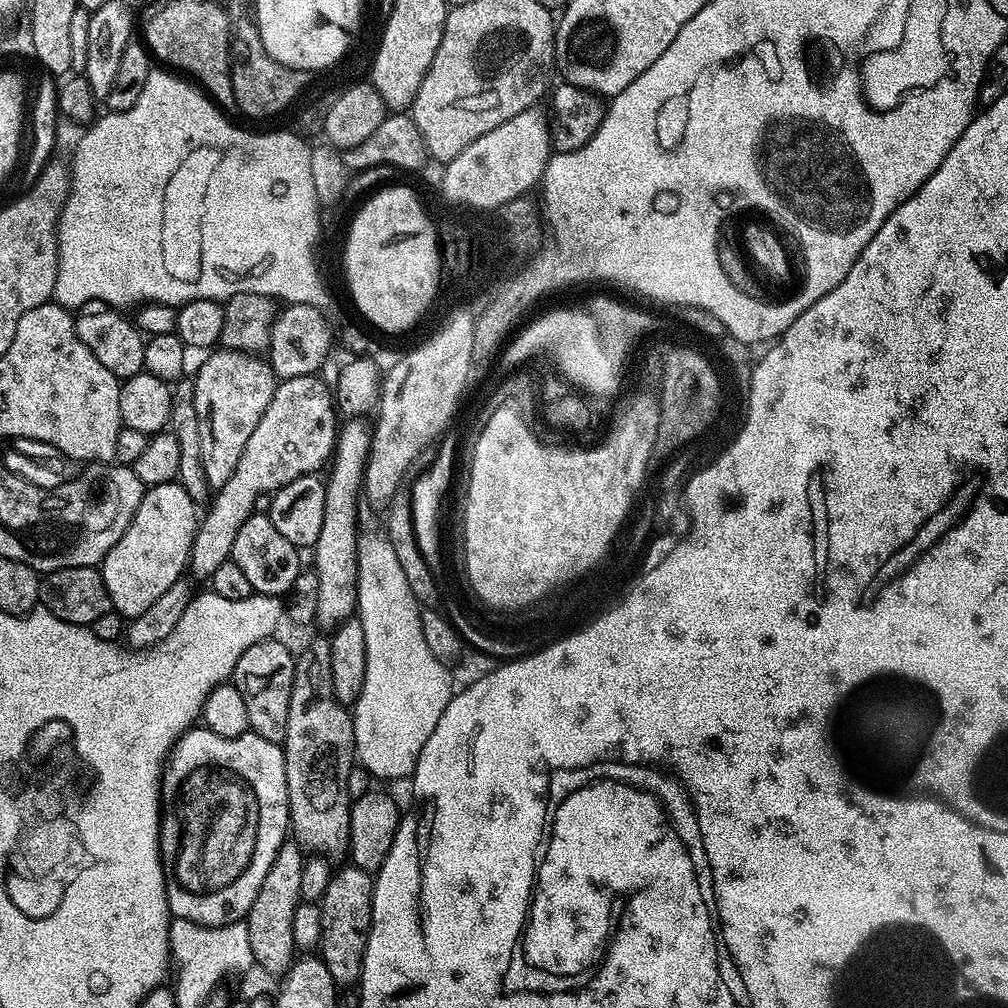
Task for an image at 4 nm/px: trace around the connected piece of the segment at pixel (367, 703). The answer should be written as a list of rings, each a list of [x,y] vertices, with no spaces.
[[[361,535],[356,557],[360,566],[360,573],[356,577],[358,619],[362,630],[366,630],[366,682],[352,712],[356,739],[355,759],[367,770],[369,777],[381,776],[384,780],[407,781],[416,768],[422,746],[426,746],[426,738],[434,734],[434,726],[438,726],[442,710],[446,710],[452,700],[454,687],[452,676],[448,673],[451,671],[449,665],[438,662],[438,658],[430,654],[430,646],[426,646],[420,621],[422,605],[414,598],[410,582],[406,582],[406,574],[402,571],[387,535]]]

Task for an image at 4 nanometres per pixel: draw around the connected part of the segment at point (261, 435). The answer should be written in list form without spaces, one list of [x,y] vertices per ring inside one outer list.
[[[319,375],[299,376],[289,380],[280,380],[274,390],[274,398],[270,398],[270,406],[258,418],[258,426],[254,426],[254,434],[250,434],[246,441],[246,450],[242,450],[242,458],[238,458],[238,466],[234,466],[234,474],[226,478],[226,482],[211,497],[208,513],[203,513],[199,521],[196,537],[192,543],[192,555],[190,557],[190,568],[198,576],[211,578],[214,570],[222,566],[232,554],[232,543],[242,530],[242,522],[253,516],[254,498],[258,494],[267,492],[275,494],[282,486],[294,482],[294,478],[311,476],[319,473],[331,461],[332,453],[336,446],[336,434],[338,431],[338,405],[334,399],[333,389],[324,380],[319,380]]]

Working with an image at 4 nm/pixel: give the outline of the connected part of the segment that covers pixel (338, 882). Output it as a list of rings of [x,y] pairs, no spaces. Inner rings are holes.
[[[355,866],[347,867],[333,875],[331,882],[326,886],[324,899],[319,903],[322,914],[322,938],[318,956],[324,961],[326,970],[330,970],[337,986],[359,985],[368,932],[372,928],[373,873],[364,872]]]

